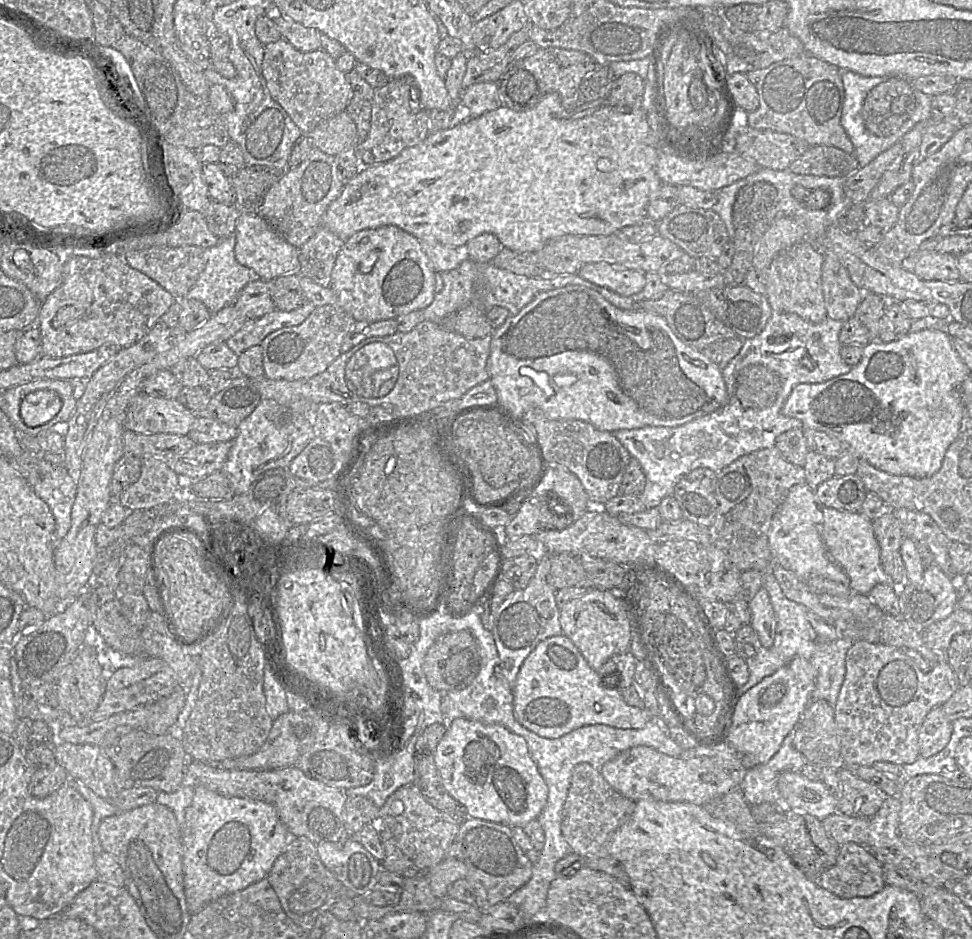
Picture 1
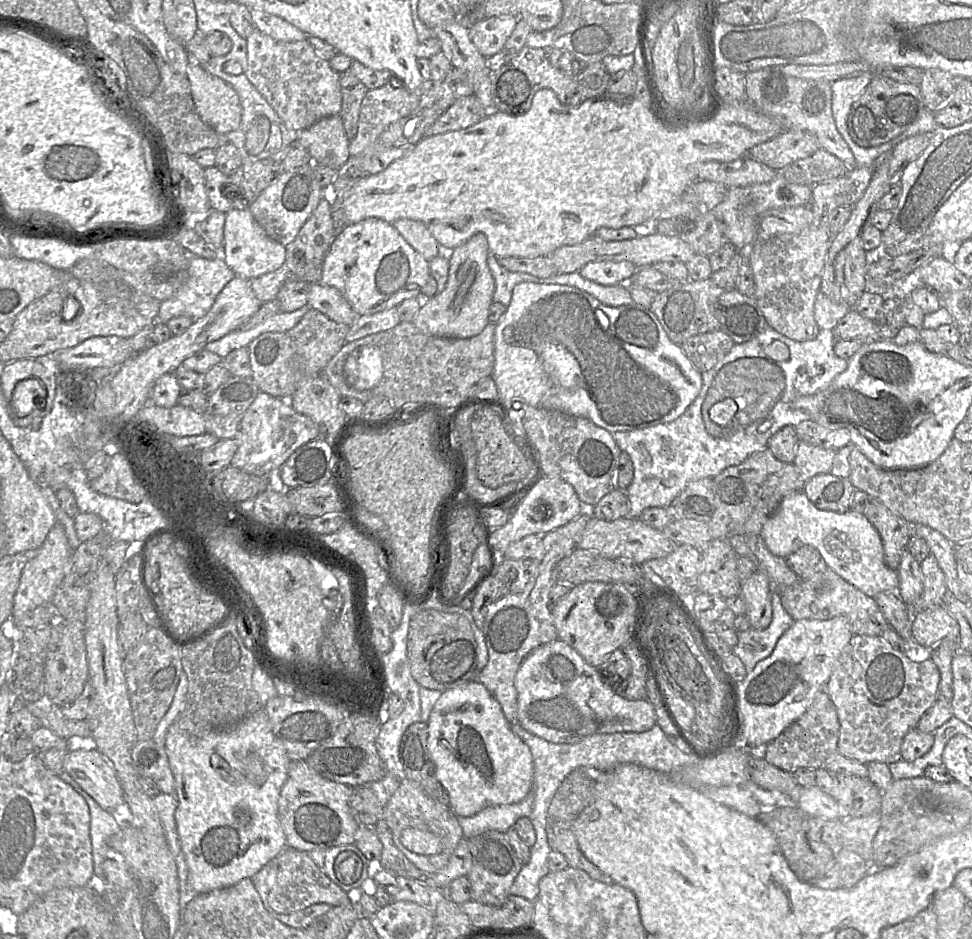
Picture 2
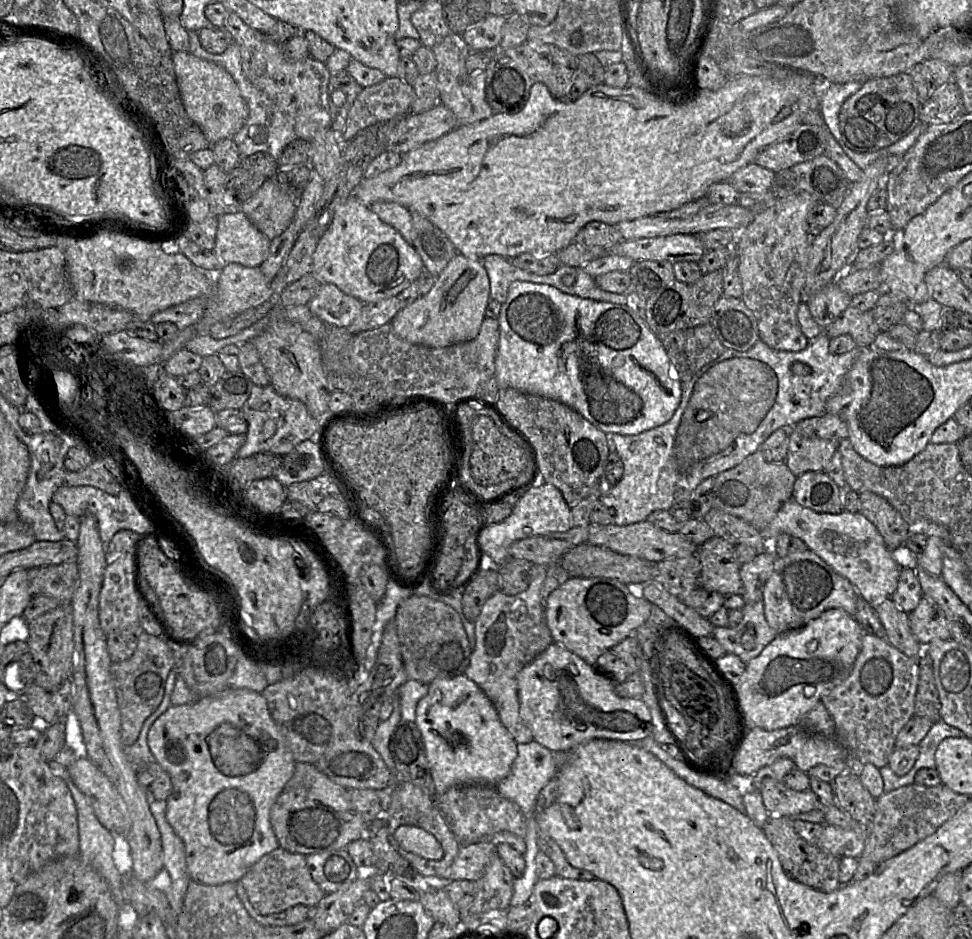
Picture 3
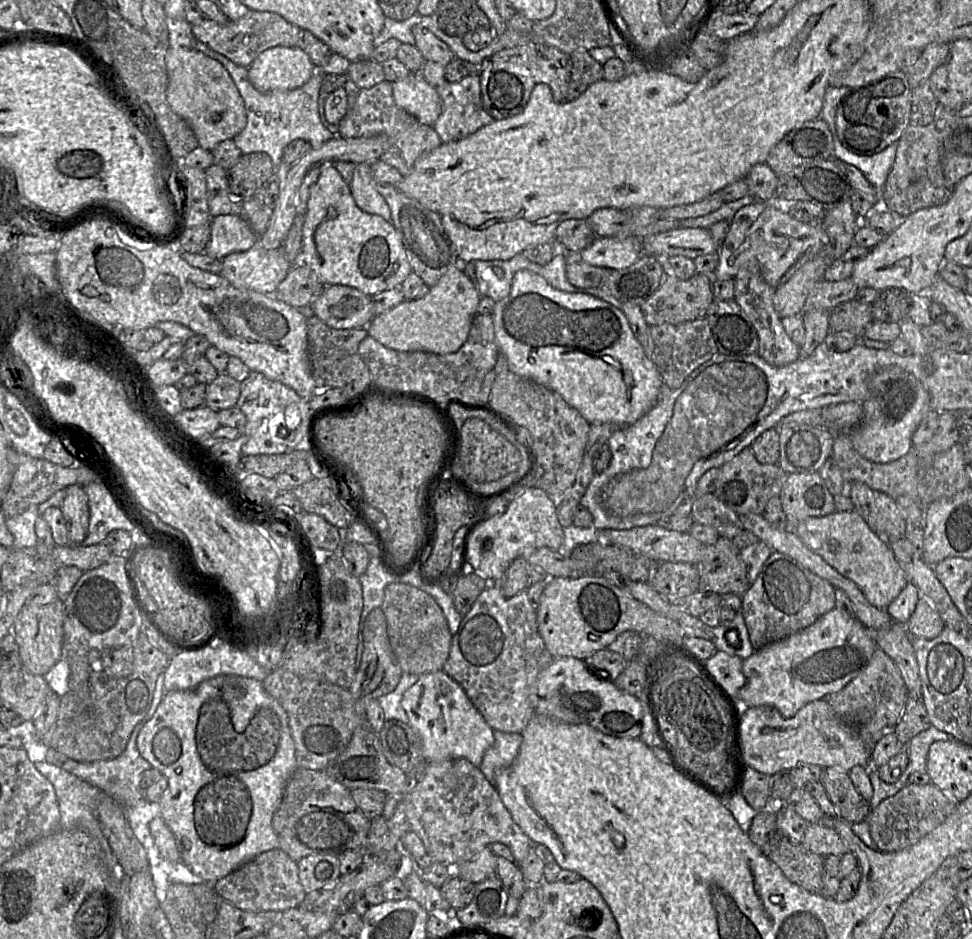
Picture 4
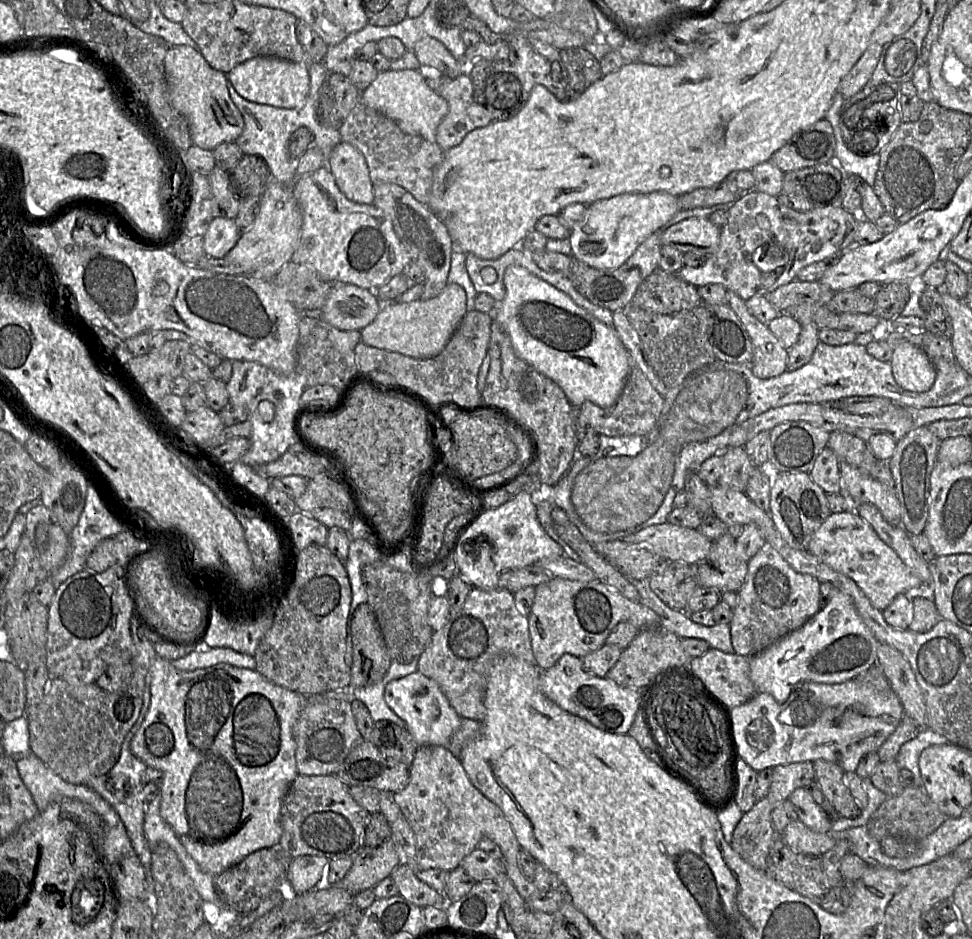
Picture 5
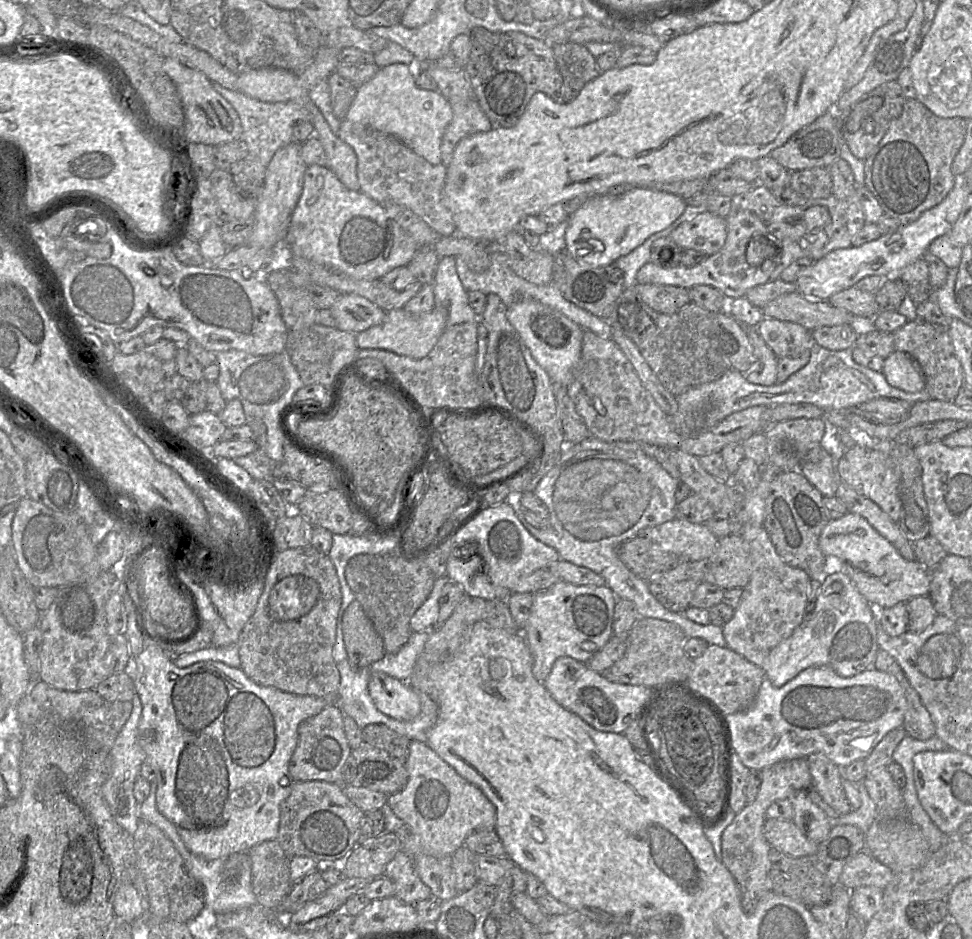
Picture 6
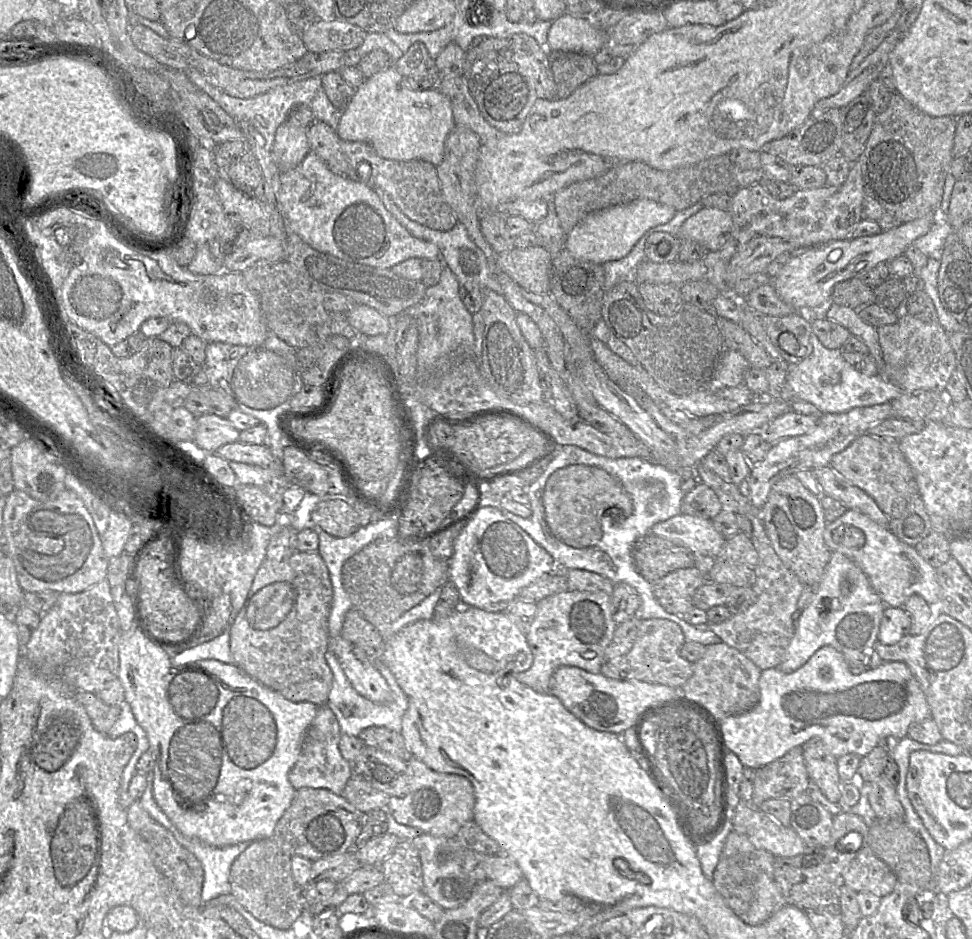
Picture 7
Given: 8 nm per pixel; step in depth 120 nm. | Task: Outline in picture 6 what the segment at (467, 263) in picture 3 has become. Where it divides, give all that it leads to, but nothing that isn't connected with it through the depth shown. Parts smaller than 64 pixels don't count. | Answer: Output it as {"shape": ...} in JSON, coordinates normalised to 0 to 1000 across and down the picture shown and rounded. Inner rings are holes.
{"shape":[[[450,326],[434,334],[423,334],[415,328],[403,329],[397,332],[392,345],[364,355],[367,370],[399,373],[426,382],[435,381],[445,372],[459,350],[461,333],[460,327]]]}

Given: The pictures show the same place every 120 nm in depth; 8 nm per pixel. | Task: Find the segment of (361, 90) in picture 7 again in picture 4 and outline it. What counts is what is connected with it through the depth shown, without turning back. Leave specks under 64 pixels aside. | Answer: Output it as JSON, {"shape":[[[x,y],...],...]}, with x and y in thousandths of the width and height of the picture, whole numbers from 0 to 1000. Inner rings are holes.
{"shape":[[[432,78],[403,88],[404,105],[431,130],[445,134],[455,118],[455,109],[447,94]]]}

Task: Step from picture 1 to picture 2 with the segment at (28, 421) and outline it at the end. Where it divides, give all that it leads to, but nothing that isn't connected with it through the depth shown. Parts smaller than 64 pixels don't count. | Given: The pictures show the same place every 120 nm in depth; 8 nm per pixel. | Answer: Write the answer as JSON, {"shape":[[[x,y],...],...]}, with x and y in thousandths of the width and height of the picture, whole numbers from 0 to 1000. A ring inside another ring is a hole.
{"shape":[[[36,404],[21,406],[12,421],[13,438],[20,444],[41,443],[47,431],[48,414]]]}

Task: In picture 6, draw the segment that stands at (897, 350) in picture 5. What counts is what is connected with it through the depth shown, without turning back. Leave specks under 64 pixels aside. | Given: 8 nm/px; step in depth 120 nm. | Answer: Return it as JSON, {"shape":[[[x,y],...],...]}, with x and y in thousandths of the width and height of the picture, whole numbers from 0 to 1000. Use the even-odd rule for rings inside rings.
{"shape":[[[920,374],[909,382],[907,397],[926,415],[943,419],[952,413],[952,401],[943,386],[933,376]]]}

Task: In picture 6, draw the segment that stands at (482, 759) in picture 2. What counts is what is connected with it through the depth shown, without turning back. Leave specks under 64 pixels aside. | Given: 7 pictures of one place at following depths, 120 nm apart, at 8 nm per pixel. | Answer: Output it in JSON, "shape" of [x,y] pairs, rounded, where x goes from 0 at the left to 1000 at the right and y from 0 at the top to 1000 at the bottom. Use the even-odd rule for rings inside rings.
{"shape":[[[382,716],[379,736],[387,754],[404,766],[422,768],[433,758],[431,738],[420,726],[403,722],[394,716]]]}

